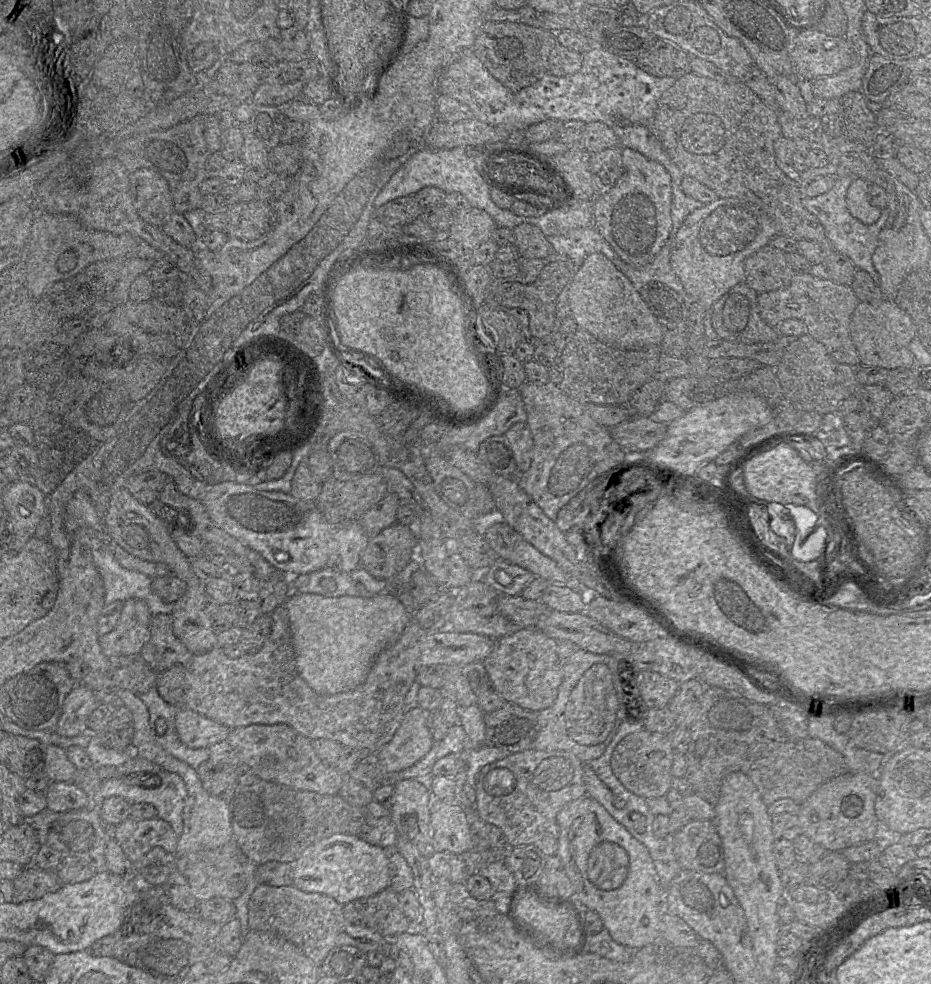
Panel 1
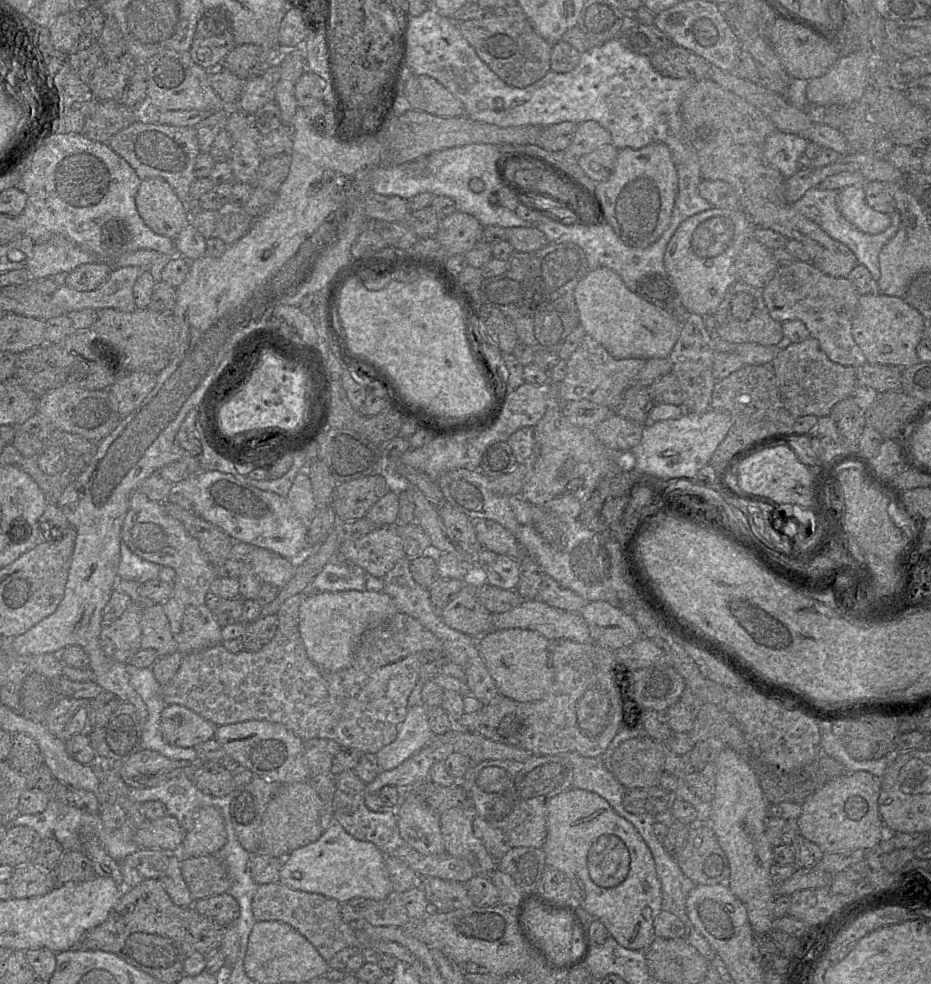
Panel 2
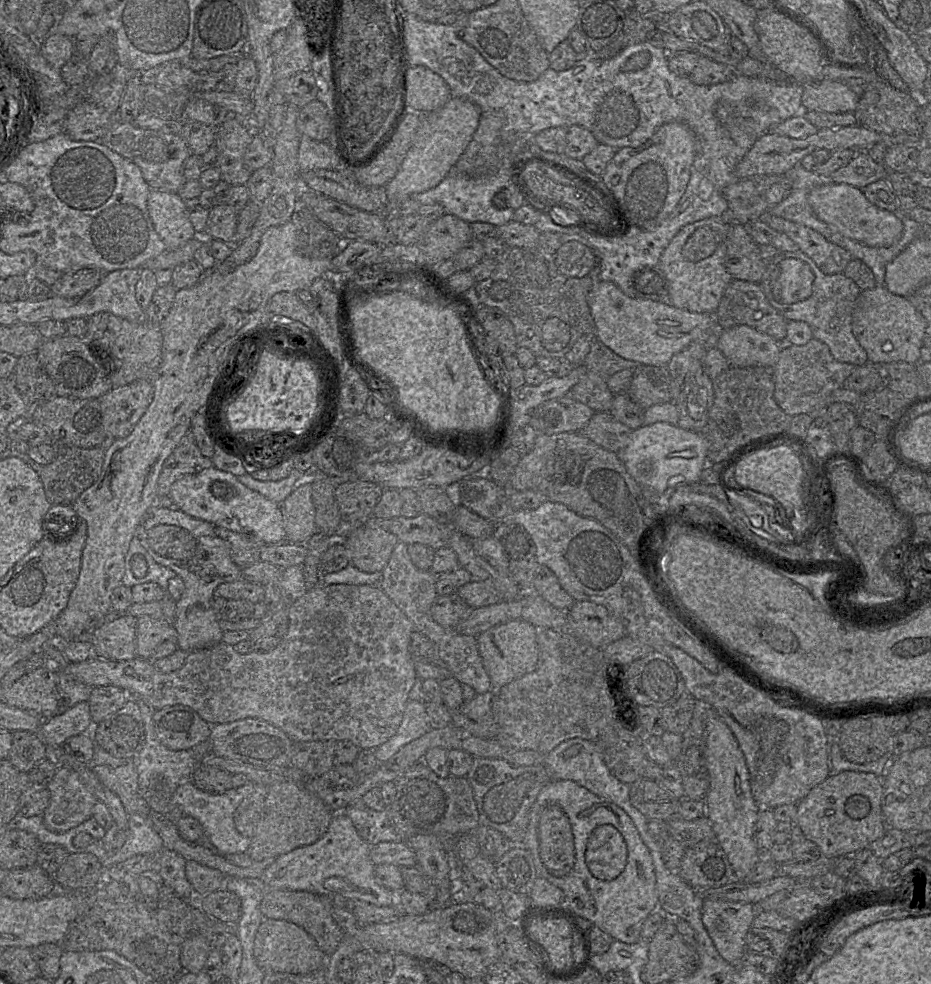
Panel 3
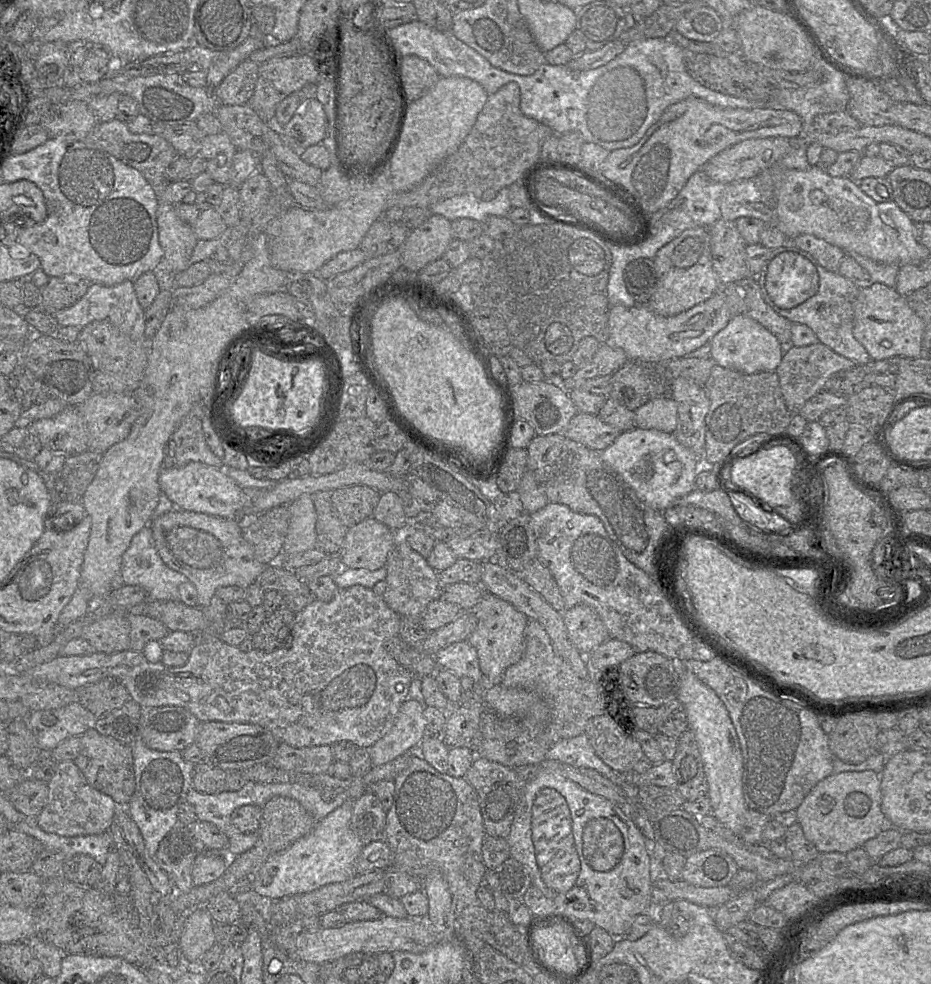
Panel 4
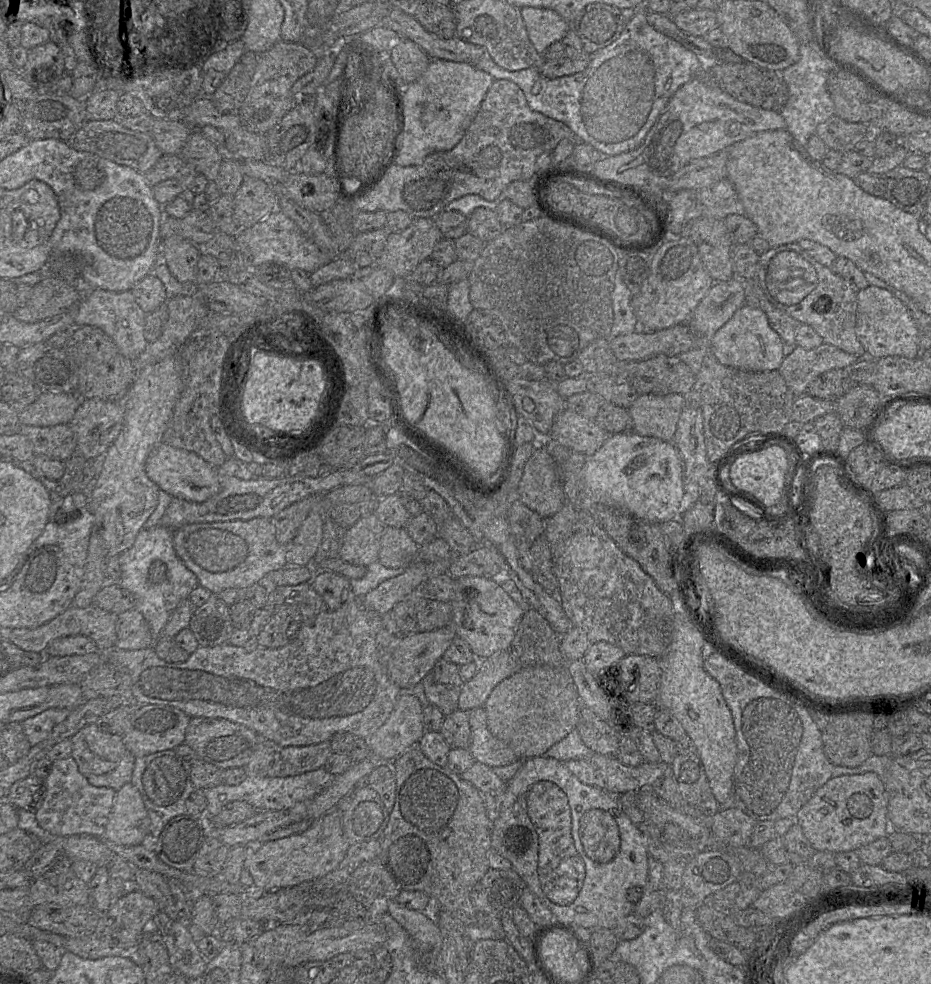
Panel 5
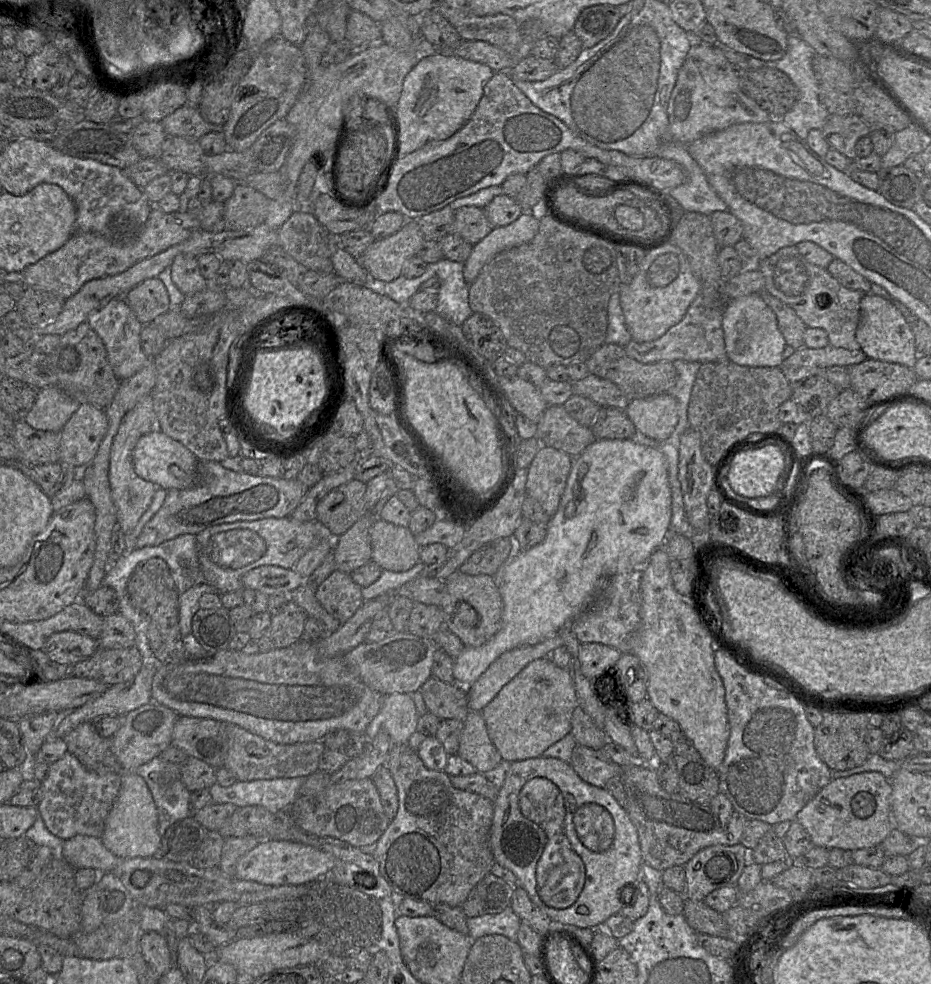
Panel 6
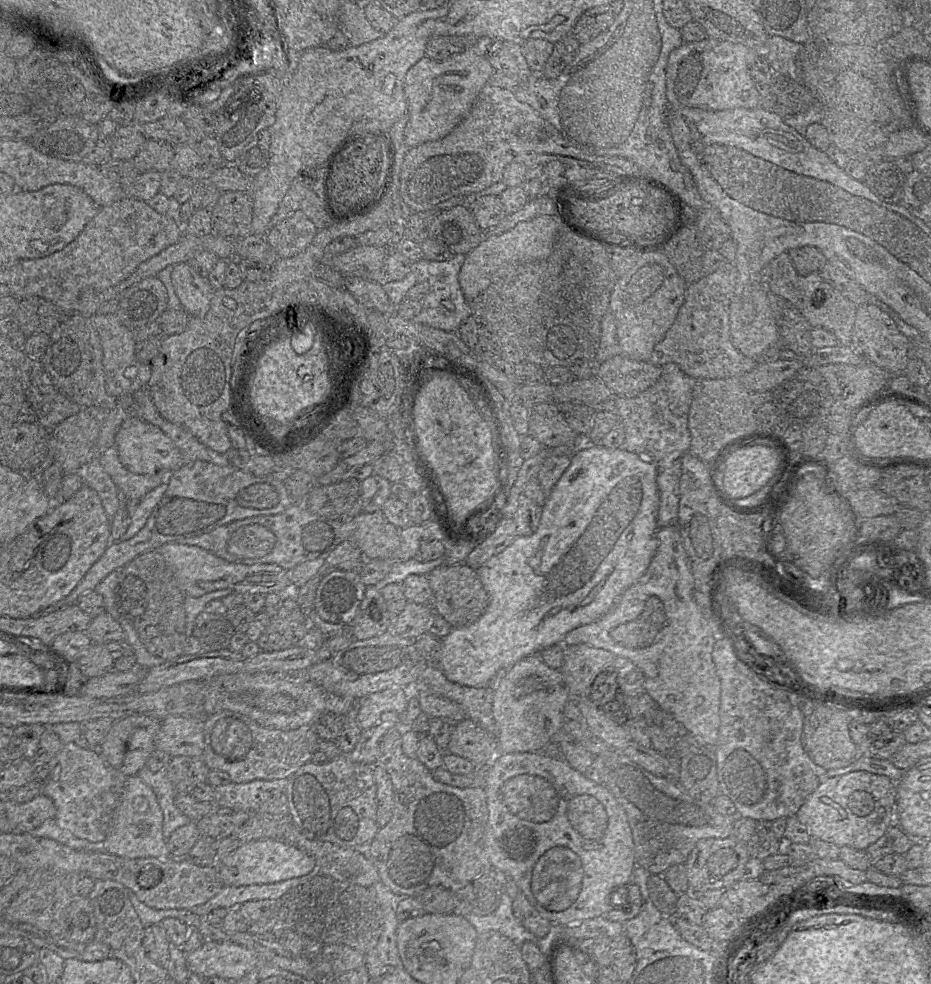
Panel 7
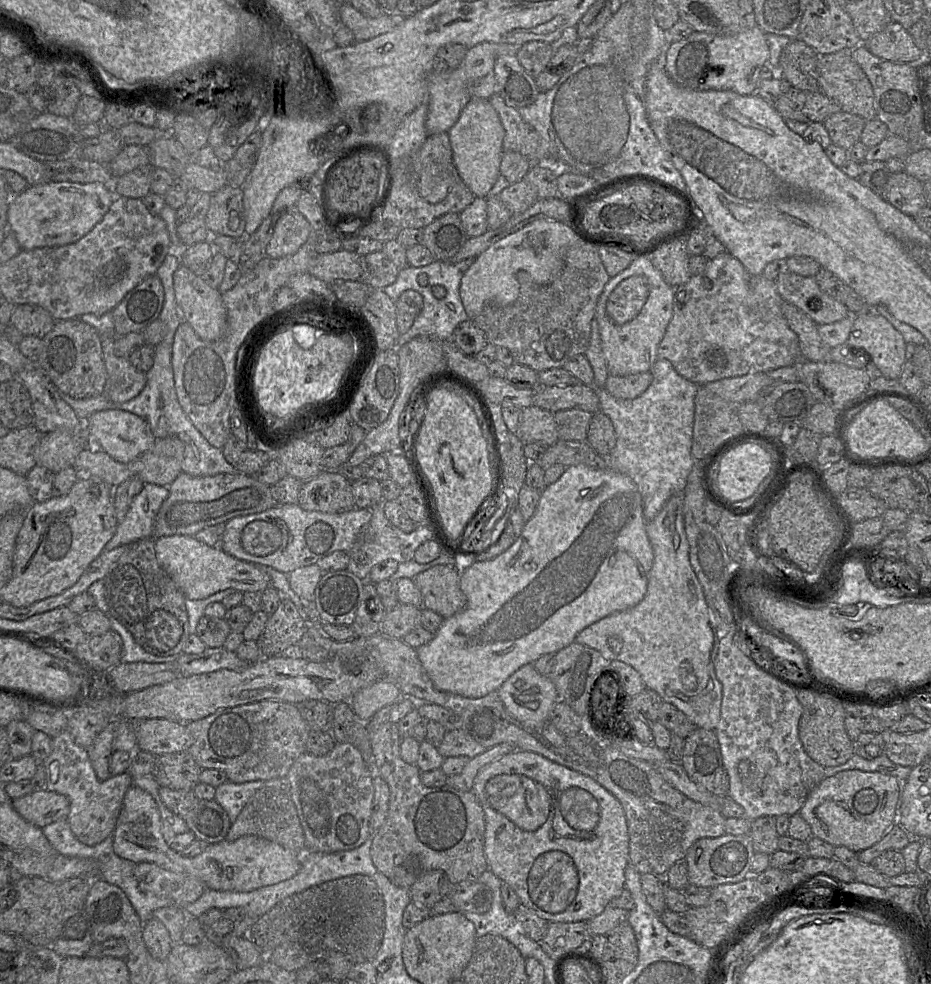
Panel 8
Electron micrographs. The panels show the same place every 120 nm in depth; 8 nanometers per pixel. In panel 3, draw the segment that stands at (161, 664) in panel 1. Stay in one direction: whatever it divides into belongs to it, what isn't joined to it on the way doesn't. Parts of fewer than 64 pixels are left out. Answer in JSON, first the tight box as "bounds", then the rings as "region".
{"bounds":[137,616,177,659],"region":[[[141,616],[137,618],[137,657],[149,659],[154,649],[167,640],[177,642],[177,633],[172,622],[163,619],[154,619],[149,616]]]}

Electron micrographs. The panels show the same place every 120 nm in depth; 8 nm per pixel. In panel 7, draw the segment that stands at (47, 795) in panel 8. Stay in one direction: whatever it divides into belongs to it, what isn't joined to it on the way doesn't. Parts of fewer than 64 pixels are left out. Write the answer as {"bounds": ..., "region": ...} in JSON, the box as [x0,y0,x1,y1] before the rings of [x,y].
{"bounds":[4,794,56,833],"region":[[[44,794],[26,803],[4,799],[4,807],[11,829],[15,832],[29,833],[47,819],[54,819],[56,815],[53,801]]]}

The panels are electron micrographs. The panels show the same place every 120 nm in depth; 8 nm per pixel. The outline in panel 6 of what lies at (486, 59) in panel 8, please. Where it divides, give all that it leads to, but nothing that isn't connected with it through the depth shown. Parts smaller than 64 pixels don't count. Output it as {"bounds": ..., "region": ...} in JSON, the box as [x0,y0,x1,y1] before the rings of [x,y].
{"bounds":[395,51,494,157],"region":[[[424,51],[404,79],[395,107],[399,124],[399,157],[404,157],[430,141],[445,140],[456,133],[478,106],[485,84],[494,71],[487,65],[451,54]]]}

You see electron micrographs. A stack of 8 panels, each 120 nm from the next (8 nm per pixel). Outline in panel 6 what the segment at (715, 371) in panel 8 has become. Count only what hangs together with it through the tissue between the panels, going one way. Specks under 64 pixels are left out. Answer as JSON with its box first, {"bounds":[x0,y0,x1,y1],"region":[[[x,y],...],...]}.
{"bounds":[624,281,728,364],"region":[[[722,281],[702,282],[698,295],[679,323],[670,327],[656,340],[642,343],[631,340],[624,347],[627,355],[643,364],[675,360],[701,364],[728,361],[722,328],[725,305],[724,299],[721,298],[721,284]]]}

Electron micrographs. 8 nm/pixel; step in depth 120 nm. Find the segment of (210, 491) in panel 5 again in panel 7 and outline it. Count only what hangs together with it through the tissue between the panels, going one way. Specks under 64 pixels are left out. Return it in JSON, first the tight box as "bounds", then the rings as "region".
{"bounds":[115,418,184,474],"region":[[[130,418],[121,426],[115,436],[115,447],[121,464],[134,474],[171,474],[184,464],[173,441],[160,428],[140,418]]]}

